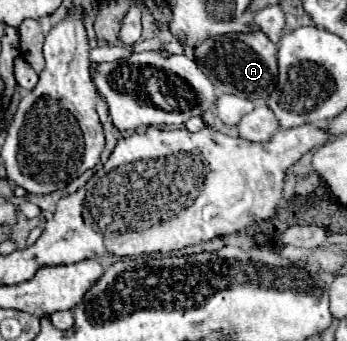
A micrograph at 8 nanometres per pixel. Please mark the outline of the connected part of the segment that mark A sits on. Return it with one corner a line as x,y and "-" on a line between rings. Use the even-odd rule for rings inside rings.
258,29
248,33
226,33
210,37
196,47
194,59
198,67
202,67
204,75
222,93
232,93
250,101
266,101
266,97
276,87
276,45

